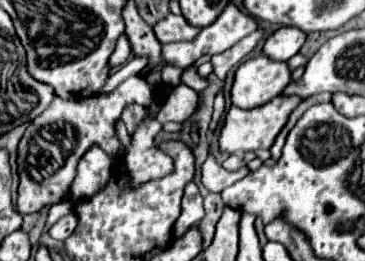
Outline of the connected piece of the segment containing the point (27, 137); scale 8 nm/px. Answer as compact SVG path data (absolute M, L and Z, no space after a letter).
M127 78L113 92L98 94L85 100L63 100L55 98L51 106L33 120L17 146L17 170L19 170L19 190L17 190L17 210L21 214L39 212L47 204L61 202L69 196L69 182L77 162L89 150L89 146L99 144L109 156L121 154L121 144L115 136L115 122L127 104L151 104L153 88L143 78Z

